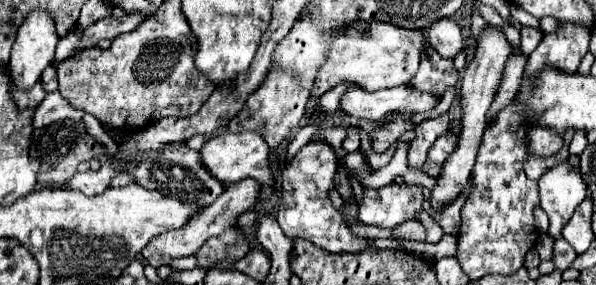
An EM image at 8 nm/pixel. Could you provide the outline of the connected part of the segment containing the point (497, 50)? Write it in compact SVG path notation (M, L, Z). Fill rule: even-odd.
M485 24L479 40L477 40L477 52L475 58L471 60L471 64L465 68L463 72L463 80L461 80L461 106L463 106L463 122L461 122L461 134L459 134L459 144L455 148L455 152L447 158L447 162L443 164L443 172L437 178L437 188L431 192L433 194L433 210L443 210L443 202L445 200L455 200L457 196L461 196L465 184L469 182L475 158L477 158L477 150L479 150L479 142L483 136L483 130L487 128L485 124L485 114L495 98L505 62L511 54L511 44L507 42L503 30L499 26L493 24Z

